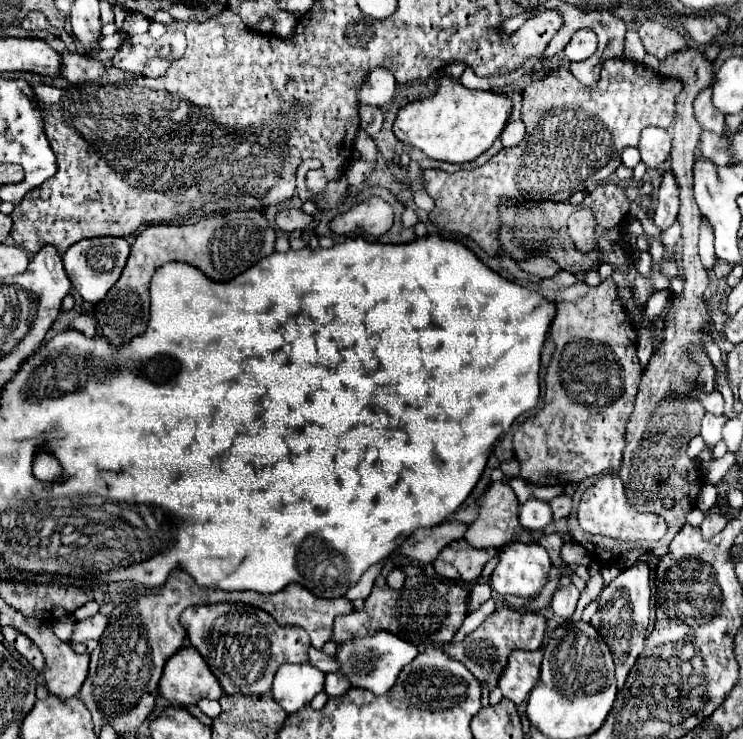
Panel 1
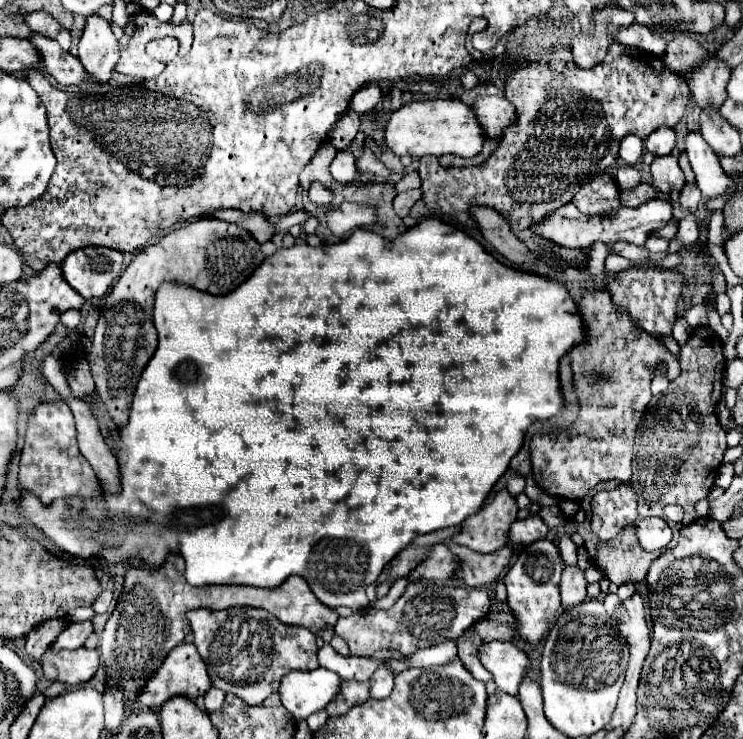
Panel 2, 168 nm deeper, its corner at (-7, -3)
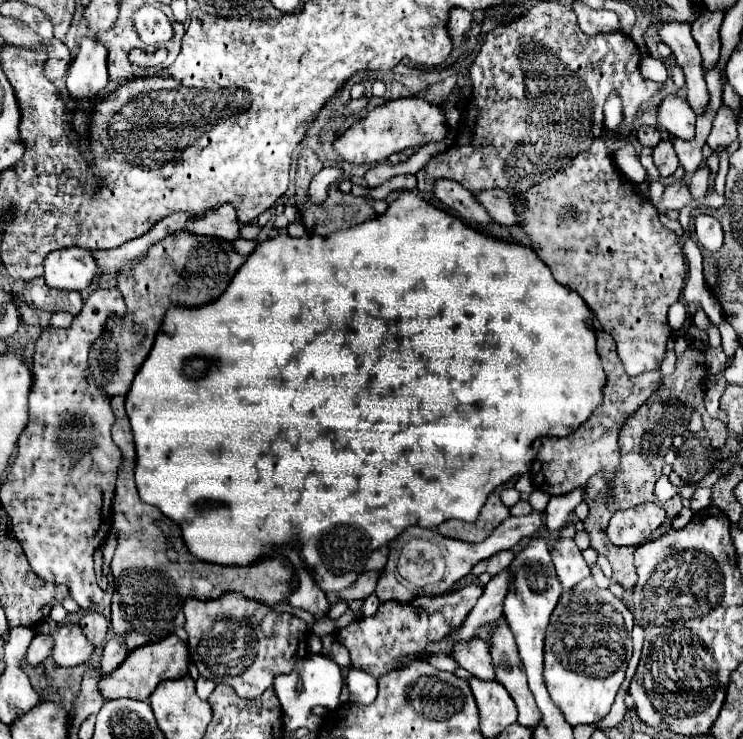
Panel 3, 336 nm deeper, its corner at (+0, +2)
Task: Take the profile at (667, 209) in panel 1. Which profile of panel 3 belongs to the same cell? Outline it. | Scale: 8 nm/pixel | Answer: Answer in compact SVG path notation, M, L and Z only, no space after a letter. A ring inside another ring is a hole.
M662 139L656 147L654 147L654 163L660 171L660 175L666 179L670 177L676 167L678 167L678 157L674 153L674 147L672 147L672 141L670 139Z

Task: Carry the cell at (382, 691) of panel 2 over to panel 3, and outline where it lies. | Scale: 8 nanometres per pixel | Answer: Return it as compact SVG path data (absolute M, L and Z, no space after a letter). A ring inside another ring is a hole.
M350 667L348 677L346 677L346 687L350 691L350 701L360 703L360 705L370 705L376 699L376 687L378 681L374 681L372 675L366 675L366 671Z

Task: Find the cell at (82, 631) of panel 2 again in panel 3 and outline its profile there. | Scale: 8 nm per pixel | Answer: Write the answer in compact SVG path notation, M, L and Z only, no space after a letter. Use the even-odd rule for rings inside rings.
M36 635L28 647L28 653L26 653L28 665L40 665L50 655L52 645L54 645L52 635Z

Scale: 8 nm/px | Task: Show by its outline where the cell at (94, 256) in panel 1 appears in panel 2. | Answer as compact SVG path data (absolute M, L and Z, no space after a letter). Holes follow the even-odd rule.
M87 246L71 252L63 264L63 276L85 300L103 298L123 272L123 252L105 246Z

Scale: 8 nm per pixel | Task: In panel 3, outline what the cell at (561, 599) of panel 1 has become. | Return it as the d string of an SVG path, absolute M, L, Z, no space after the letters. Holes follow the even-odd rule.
M562 537L556 539L552 547L552 563L564 589L572 589L584 577L590 575L590 567L584 561L582 551L576 547L574 539L562 539Z

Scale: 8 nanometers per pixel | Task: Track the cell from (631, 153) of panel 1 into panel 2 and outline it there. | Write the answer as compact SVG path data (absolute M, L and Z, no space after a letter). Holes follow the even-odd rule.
M625 136L621 140L621 148L619 148L619 158L629 164L629 166L635 166L639 160L641 160L641 154L643 154L643 140L637 138L637 136Z

